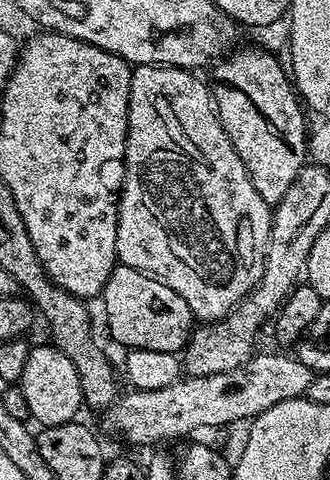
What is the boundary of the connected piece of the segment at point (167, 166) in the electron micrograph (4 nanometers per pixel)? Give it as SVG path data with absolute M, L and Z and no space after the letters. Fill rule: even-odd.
M139 66L133 70L125 141L125 180L117 203L117 260L122 266L130 266L167 284L167 288L187 300L194 319L208 324L230 314L259 284L269 243L271 208L263 196L255 192L255 184L251 184L243 160L239 160L239 152L235 152L219 120L212 89L205 87L197 76L180 66ZM163 96L169 98L169 114L165 114L169 120L159 122L157 116L161 114L153 114L153 106L155 110L163 108ZM173 106L179 112L179 128L175 128Z

